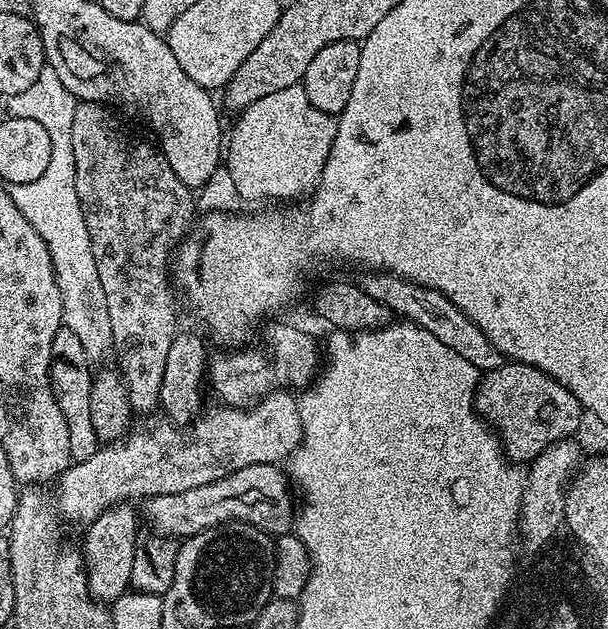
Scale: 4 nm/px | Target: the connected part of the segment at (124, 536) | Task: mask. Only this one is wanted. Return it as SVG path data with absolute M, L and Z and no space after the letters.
M128 504L112 506L106 512L102 512L102 516L95 518L83 531L82 561L88 591L92 593L93 598L104 604L111 604L129 593L132 584L130 567L134 565L134 548L138 531L136 531L136 514L130 507Z

